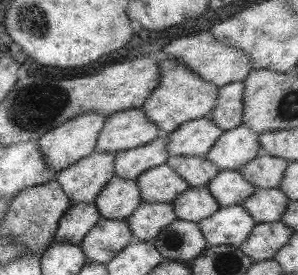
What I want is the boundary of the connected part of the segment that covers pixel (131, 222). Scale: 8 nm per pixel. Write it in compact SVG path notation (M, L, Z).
M142 202L137 208L125 219L133 240L151 241L159 231L169 223L175 220L172 203L145 203Z

